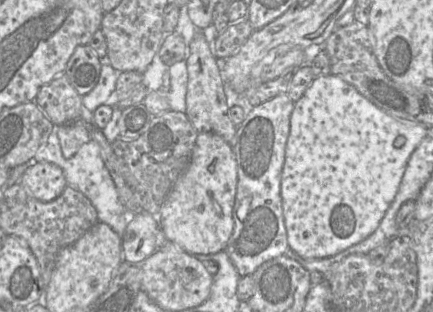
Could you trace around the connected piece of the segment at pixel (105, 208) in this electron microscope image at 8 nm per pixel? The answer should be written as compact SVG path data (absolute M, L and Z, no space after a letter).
M55 129L49 135L47 141L38 148L33 161L50 162L59 166L63 170L67 185L82 192L95 207L98 220L109 225L122 238L131 220L131 215L134 213L127 211L121 203L115 183L102 160L97 142L91 139L83 144L71 158L66 159L62 154L60 141Z

